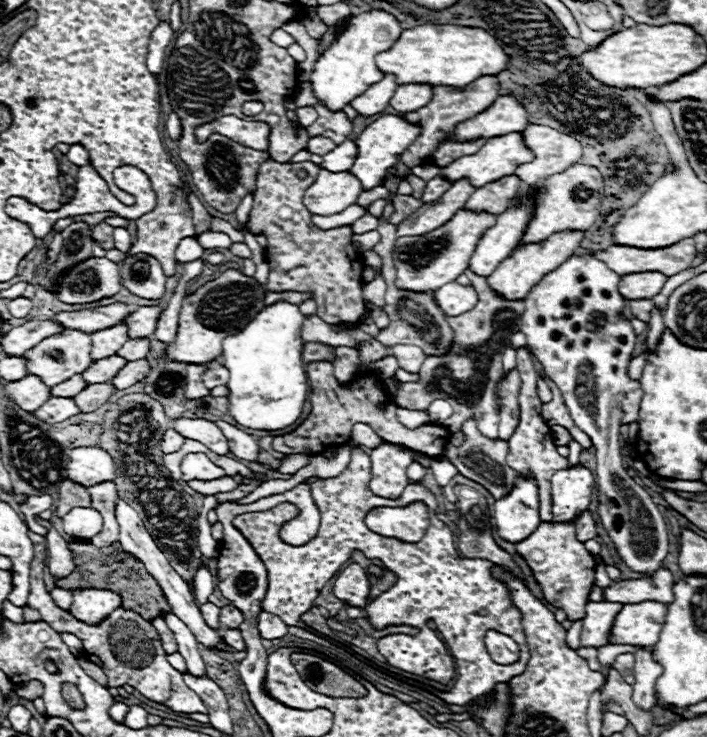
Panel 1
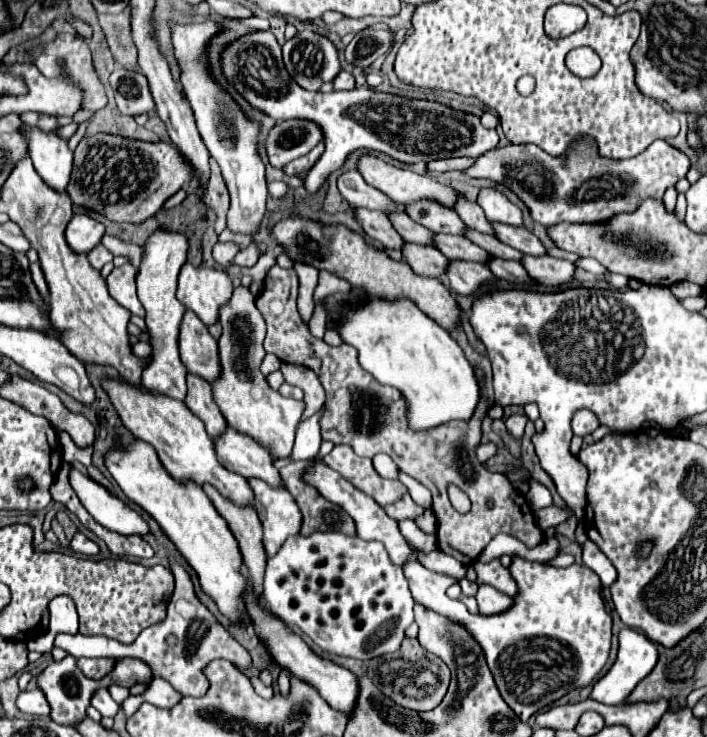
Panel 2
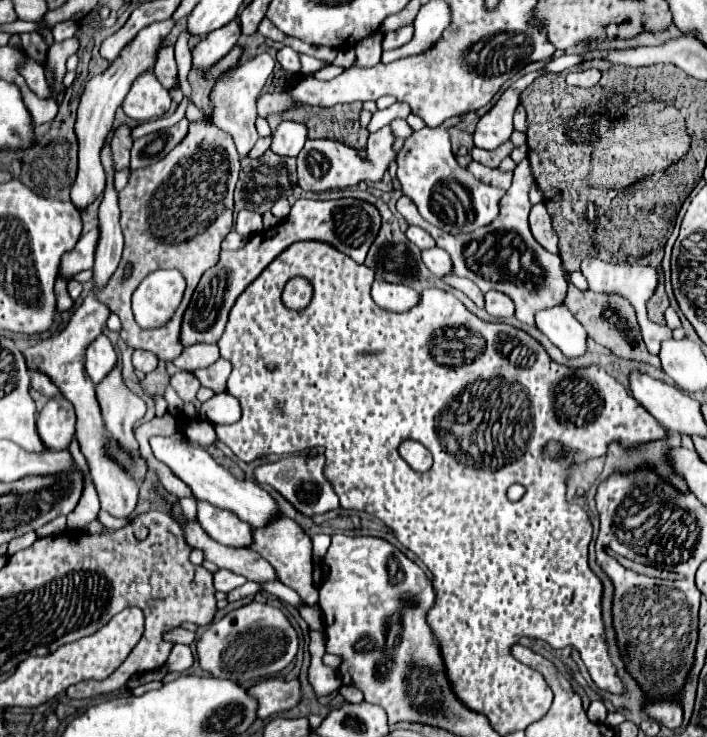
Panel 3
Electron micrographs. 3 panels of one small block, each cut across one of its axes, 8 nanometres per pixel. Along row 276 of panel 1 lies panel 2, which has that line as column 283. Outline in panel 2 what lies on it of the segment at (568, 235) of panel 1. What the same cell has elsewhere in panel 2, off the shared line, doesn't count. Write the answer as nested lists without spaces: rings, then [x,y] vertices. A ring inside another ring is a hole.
[[[250,478],[248,482],[254,490],[254,508],[264,528],[264,550],[268,556],[274,556],[288,536],[300,532],[302,514],[286,488],[276,490],[260,478]]]

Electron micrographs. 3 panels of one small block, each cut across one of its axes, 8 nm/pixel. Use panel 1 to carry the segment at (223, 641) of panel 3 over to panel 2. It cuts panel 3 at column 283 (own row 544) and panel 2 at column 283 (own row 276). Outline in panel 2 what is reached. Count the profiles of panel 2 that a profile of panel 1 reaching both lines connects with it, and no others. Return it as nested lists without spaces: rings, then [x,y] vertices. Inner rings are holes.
[[[314,532],[310,536],[290,536],[274,558],[266,560],[264,600],[288,626],[298,626],[324,652],[370,660],[396,652],[404,640],[404,630],[414,622],[414,598],[400,566],[394,566],[380,542],[366,542],[342,532]]]

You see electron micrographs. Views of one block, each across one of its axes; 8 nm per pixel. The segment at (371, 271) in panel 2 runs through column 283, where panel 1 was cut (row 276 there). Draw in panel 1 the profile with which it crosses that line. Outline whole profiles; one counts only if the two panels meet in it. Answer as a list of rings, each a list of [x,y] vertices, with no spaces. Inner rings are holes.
[[[226,270],[220,278],[200,286],[184,298],[178,316],[176,340],[166,344],[164,354],[184,364],[206,364],[222,354],[222,340],[240,332],[264,308],[264,286],[238,270]]]

